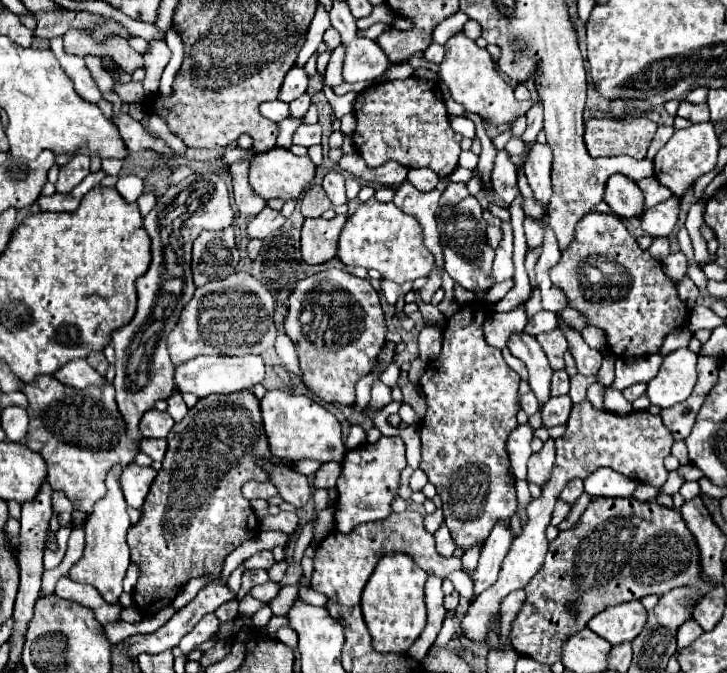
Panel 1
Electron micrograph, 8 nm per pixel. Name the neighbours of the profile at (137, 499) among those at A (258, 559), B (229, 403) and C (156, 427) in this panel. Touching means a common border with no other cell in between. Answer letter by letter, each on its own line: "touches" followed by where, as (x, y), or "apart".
A: apart
B: touches (148, 491)
C: apart

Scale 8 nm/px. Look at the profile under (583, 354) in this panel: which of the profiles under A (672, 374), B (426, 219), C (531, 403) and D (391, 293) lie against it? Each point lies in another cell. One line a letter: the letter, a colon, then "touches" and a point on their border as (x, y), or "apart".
A: apart
B: apart
C: apart
D: apart

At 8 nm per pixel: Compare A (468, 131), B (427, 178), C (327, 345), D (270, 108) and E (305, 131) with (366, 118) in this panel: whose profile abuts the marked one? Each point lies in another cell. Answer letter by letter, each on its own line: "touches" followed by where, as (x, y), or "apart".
A: touches (453, 129)
B: touches (428, 168)
C: apart
D: apart
E: apart

